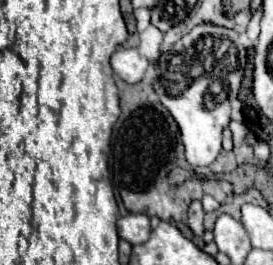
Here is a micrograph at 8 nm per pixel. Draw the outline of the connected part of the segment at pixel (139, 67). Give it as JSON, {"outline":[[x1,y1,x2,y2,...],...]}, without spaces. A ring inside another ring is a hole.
{"outline":[[128,48,128,50,120,50,112,54,112,70,128,84,138,84,148,68,148,60,138,54,136,48]]}

